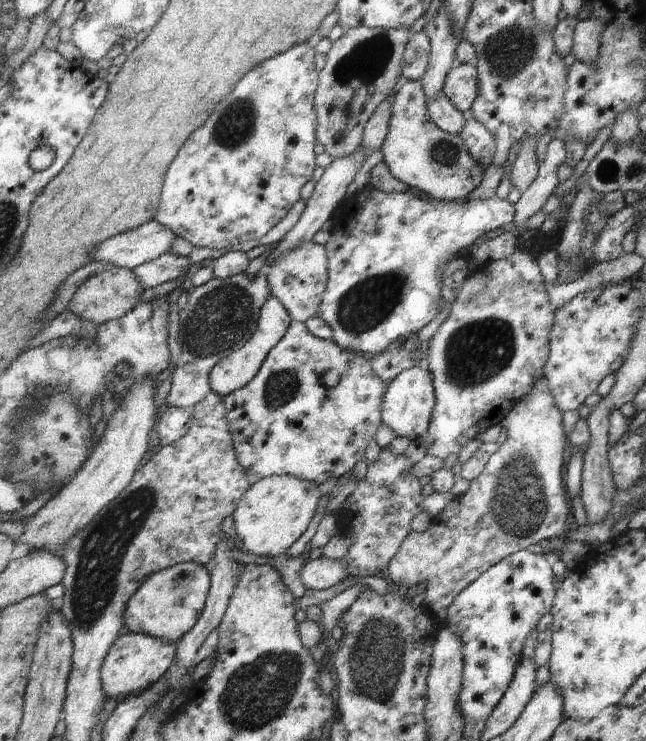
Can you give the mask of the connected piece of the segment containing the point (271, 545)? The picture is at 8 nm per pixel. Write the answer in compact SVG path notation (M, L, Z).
M282 474L265 477L247 490L233 514L234 528L241 550L257 557L283 556L305 534L315 518L321 490L316 482Z

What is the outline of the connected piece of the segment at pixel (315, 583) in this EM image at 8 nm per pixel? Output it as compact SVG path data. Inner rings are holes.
M324 555L310 560L300 570L300 579L306 590L330 589L349 577L345 560L335 560Z

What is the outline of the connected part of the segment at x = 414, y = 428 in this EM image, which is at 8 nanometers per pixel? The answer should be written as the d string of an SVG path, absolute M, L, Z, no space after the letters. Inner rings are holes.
M426 365L413 367L399 374L389 385L386 401L383 402L382 422L395 430L398 436L414 440L428 433L436 404L434 374Z

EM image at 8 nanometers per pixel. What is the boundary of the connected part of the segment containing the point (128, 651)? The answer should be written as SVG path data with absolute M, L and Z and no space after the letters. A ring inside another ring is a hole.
M124 631L107 654L102 668L102 687L106 700L123 704L133 695L141 694L165 678L167 671L174 665L178 646L174 642L165 642L162 638L153 638L150 634L129 633Z

